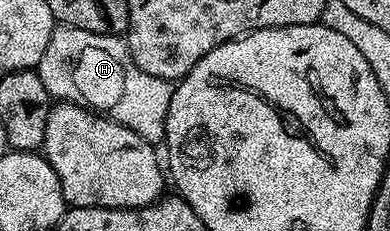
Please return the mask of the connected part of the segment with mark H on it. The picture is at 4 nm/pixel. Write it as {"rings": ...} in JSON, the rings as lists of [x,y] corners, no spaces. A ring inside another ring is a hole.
{"rings":[[[58,25],[52,39],[48,39],[48,47],[44,47],[44,59],[40,59],[36,72],[51,98],[84,105],[136,131],[145,141],[165,142],[168,103],[172,103],[175,82],[140,71],[121,36],[96,35],[92,31]]]}

